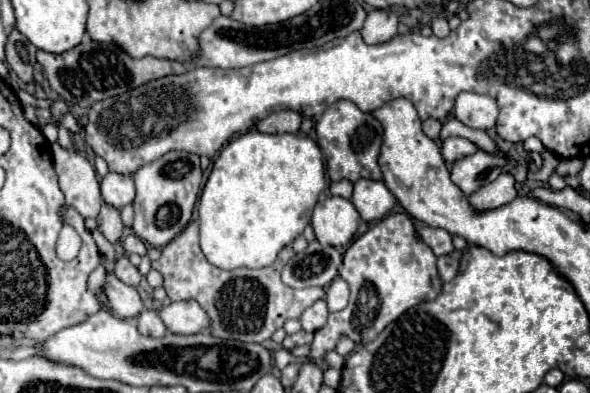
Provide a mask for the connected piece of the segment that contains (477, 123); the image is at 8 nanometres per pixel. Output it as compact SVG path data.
M462 92L454 104L454 116L470 128L490 130L498 118L498 104L490 96Z

